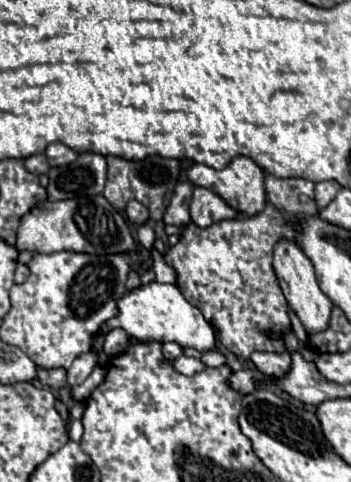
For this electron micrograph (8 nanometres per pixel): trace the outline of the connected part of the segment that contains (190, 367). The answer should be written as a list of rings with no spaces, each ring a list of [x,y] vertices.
[[[178,356],[174,360],[174,368],[180,372],[180,374],[186,374],[186,376],[192,376],[196,372],[200,372],[204,368],[204,364],[196,358],[186,358],[186,356]]]

